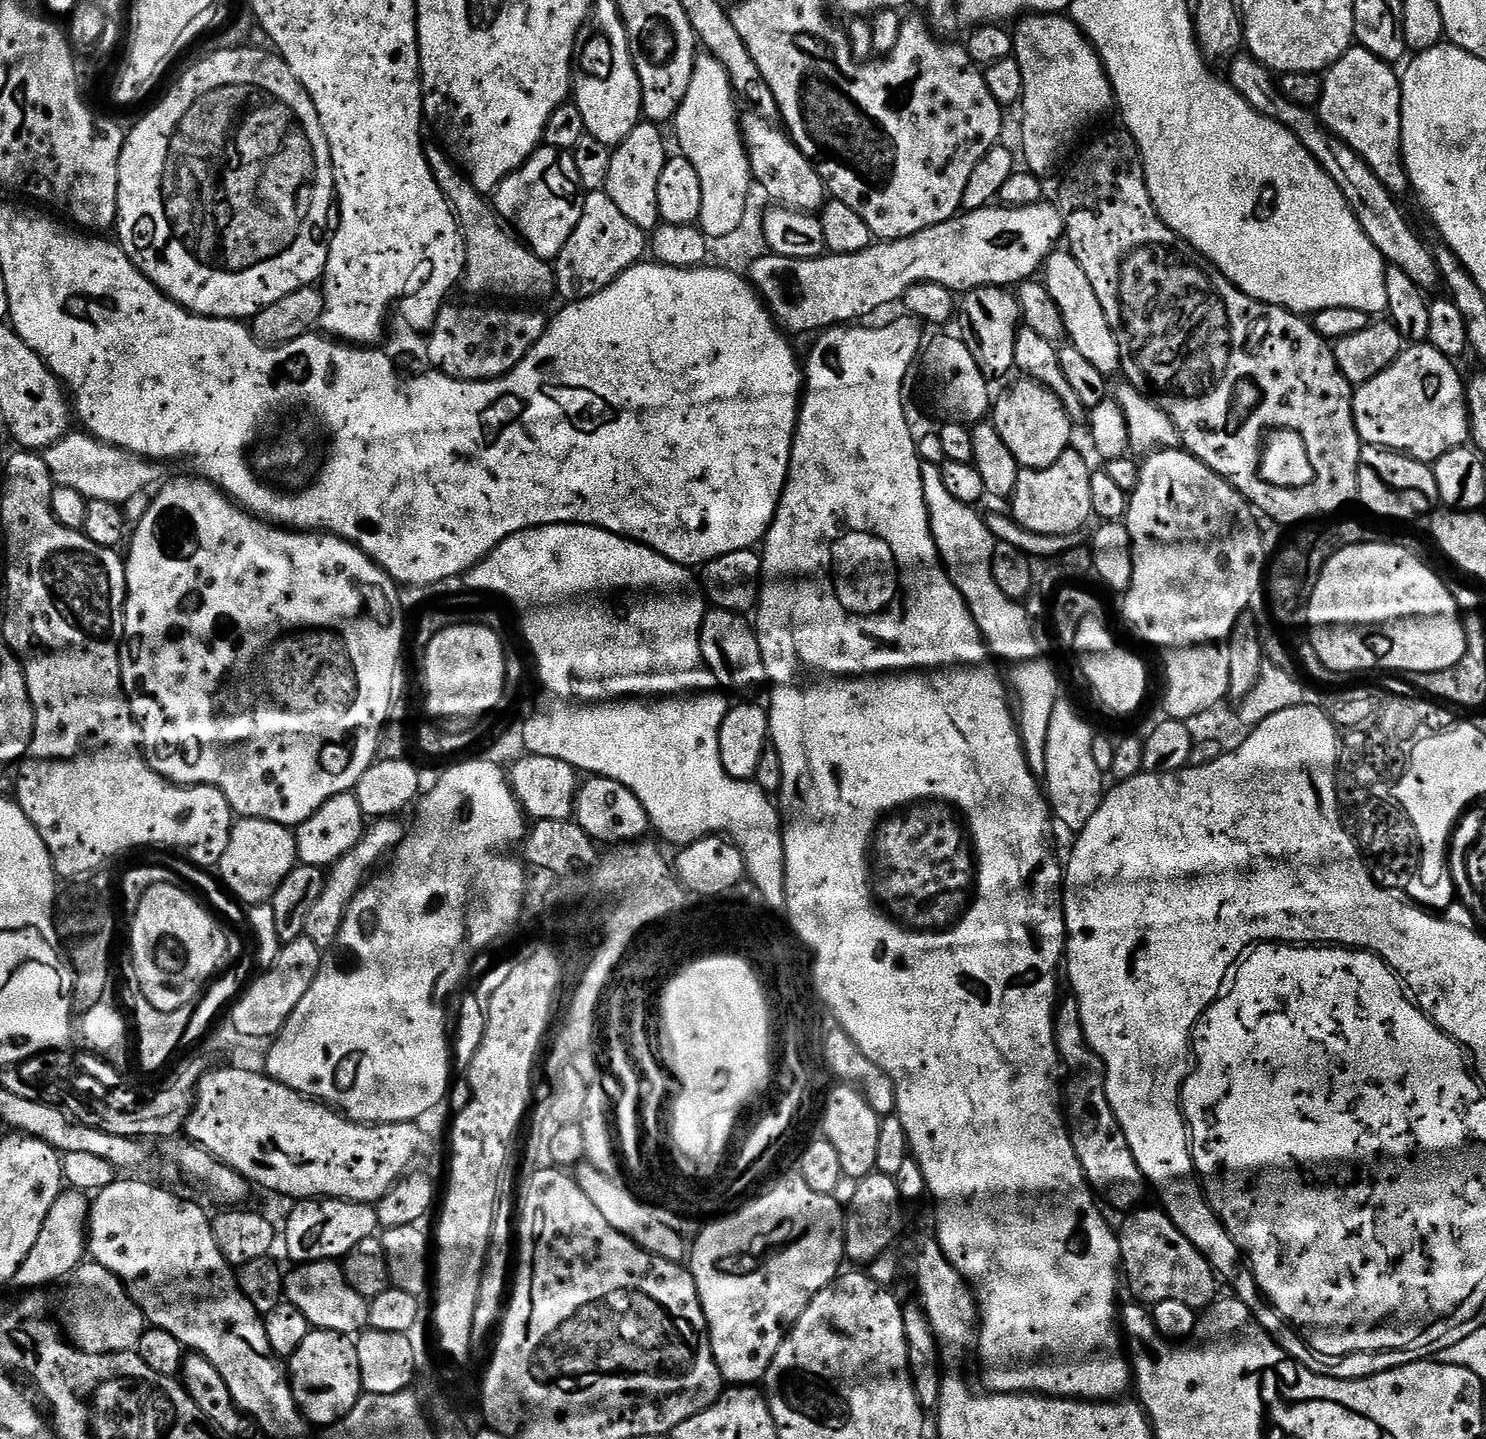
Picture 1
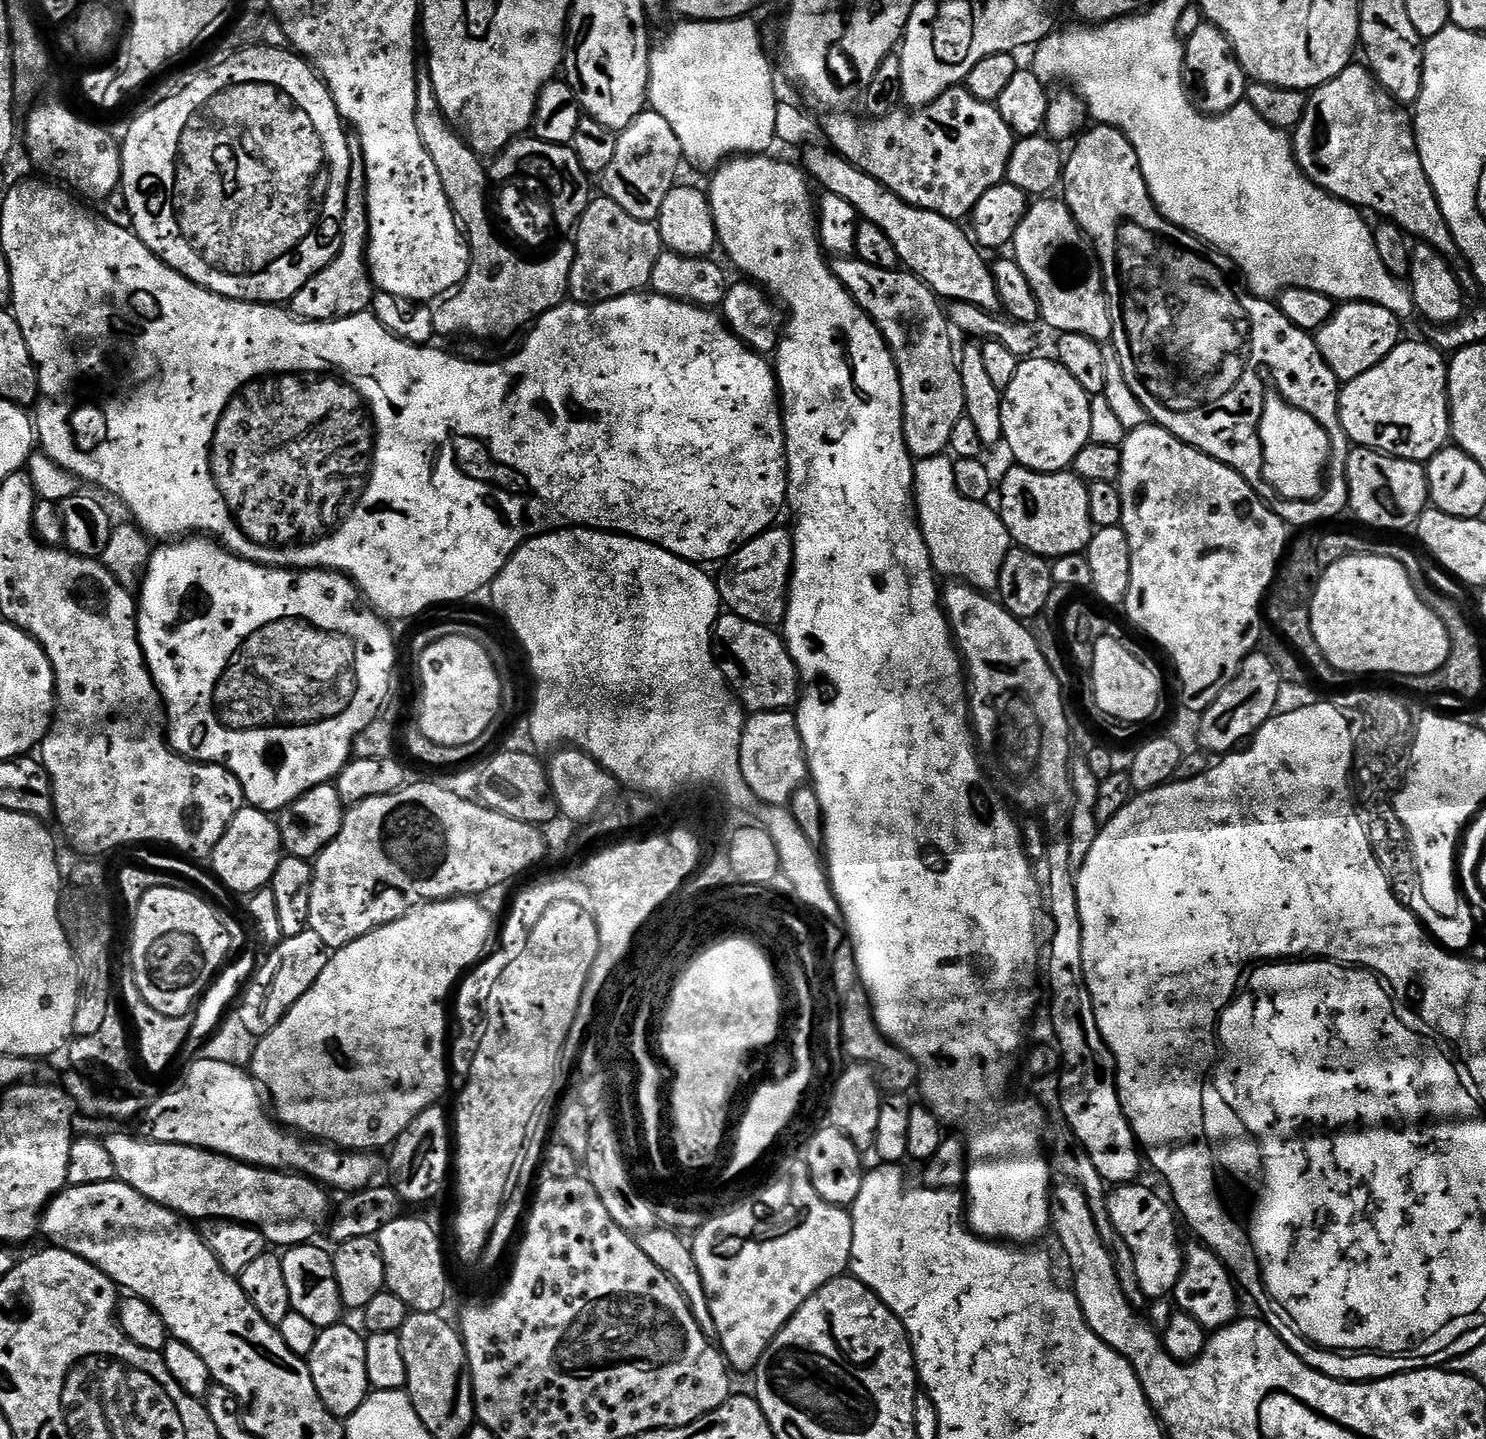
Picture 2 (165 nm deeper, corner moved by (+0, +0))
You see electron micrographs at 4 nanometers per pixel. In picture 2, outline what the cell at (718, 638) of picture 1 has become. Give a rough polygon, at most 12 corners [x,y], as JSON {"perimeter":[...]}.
{"perimeter":[[724,614],[716,664],[749,713],[795,705],[800,677],[779,631]]}

